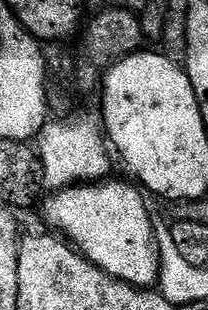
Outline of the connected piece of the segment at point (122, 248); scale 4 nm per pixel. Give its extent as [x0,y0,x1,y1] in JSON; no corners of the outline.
[43,180,162,287]

